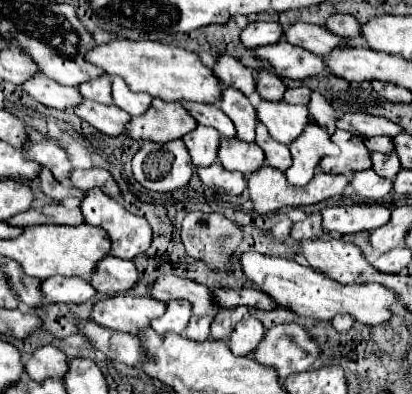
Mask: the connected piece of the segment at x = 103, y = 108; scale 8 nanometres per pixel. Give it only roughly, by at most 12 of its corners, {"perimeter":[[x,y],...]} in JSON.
{"perimeter":[[87,99],[75,115],[109,137],[123,135],[131,115]]}

